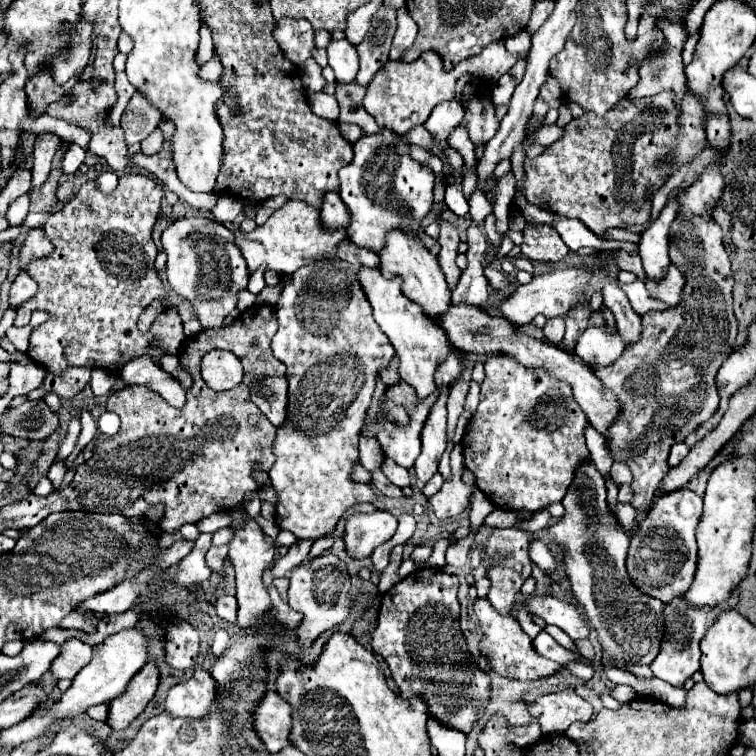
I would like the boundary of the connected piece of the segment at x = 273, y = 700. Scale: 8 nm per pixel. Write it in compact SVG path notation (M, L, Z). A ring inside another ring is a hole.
M267 690L253 706L253 730L269 752L279 752L289 744L291 706L273 690Z

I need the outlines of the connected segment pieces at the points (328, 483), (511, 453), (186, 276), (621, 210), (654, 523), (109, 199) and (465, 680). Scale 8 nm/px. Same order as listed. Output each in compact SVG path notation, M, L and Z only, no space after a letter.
M345 238L333 258L317 260L285 276L285 290L277 306L279 330L271 348L277 352L277 360L287 366L289 404L287 422L277 428L273 442L275 464L269 476L277 494L277 512L303 510L303 540L290 546L288 553L274 562L273 578L289 577L294 567L307 561L312 540L333 530L349 506L377 500L377 490L371 484L355 482L349 476L361 464L357 444L373 398L375 376L389 364L395 350L375 322L371 304L355 278L355 270L361 264L375 266L379 256Z
M495 354L485 362L485 380L481 384L481 402L463 438L465 468L477 476L477 488L503 510L539 512L553 502L561 502L571 484L577 462L587 458L583 426L587 416L571 396L565 382L555 382L545 370L525 368L505 354Z
M179 218L171 226L167 226L161 234L161 244L167 254L167 280L175 294L183 296L195 310L199 322L203 328L217 328L223 326L225 316L233 314L237 310L237 298L241 290L247 290L249 272L245 268L243 256L239 254L239 248L235 242L231 242L231 230L227 230L223 224L211 220L211 218Z
M689 88L685 90L679 106L675 104L675 92L665 90L651 98L637 98L635 102L623 100L619 106L615 106L615 110L603 114L603 118L597 114L583 114L581 118L573 118L563 128L563 136L555 144L547 146L537 158L525 160L525 198L547 212L581 220L599 238L603 238L607 228L649 222L651 200L655 192L673 172L703 152L707 142L705 122L707 112L703 108L703 100Z
M689 488L663 494L653 502L651 514L639 526L639 534L631 538L627 556L627 570L633 576L633 582L641 586L645 594L649 592L653 598L667 604L669 598L683 594L693 584L697 568L695 530L703 512L701 508L703 498Z
M121 174L119 186L111 194L103 194L95 188L95 182L87 182L77 190L77 194L45 222L45 232L55 244L55 252L47 258L41 258L39 262L31 262L31 276L39 284L39 290L29 302L25 302L17 310L15 326L29 326L31 314L35 310L45 310L49 314L49 320L41 326L35 326L31 330L29 338L29 350L27 356L39 366L45 366L53 370L55 374L63 372L67 366L99 366L107 372L113 372L119 376L125 362L133 356L139 356L147 342L155 336L159 340L159 346L153 354L155 362L159 362L159 356L163 352L179 354L185 342L181 316L175 308L167 308L163 314L157 316L151 330L147 334L141 334L137 330L137 318L143 308L147 308L153 300L165 298L167 292L163 288L161 278L155 272L155 256L157 248L151 240L153 224L159 216L163 200L163 188L157 180L147 178L143 174Z
M437 568L417 570L397 582L383 596L371 646L389 664L403 698L423 694L429 704L429 714L435 714L447 726L469 732L485 712L489 678L473 662L459 630L457 588L459 580Z

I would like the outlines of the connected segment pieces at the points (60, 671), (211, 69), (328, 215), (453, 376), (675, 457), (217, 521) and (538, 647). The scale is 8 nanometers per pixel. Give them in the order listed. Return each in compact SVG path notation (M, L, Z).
M69 638L62 644L61 654L52 662L51 674L55 678L73 680L75 674L89 664L91 648L79 638Z
M214 53L212 58L201 67L200 76L204 80L215 81L221 78L223 72L224 69L220 64L220 58L216 53Z
M327 192L323 198L323 208L321 208L321 228L323 230L337 230L337 228L347 228L351 214L345 210L345 204L341 198L335 196L335 192Z
M451 354L437 370L437 384L443 386L443 384L451 384L453 380L457 380L463 372L463 356L461 354Z
M681 442L681 444L673 444L673 448L671 448L671 456L669 456L669 466L673 468L673 466L677 466L685 456L687 456L687 452L689 452L689 448Z
M217 512L217 514L211 514L211 516L203 518L203 520L199 520L199 522L197 522L197 528L199 528L199 532L215 532L215 530L219 530L219 528L229 526L229 522L231 522L229 514Z
M541 632L535 640L533 640L533 648L537 654L541 654L543 658L549 658L557 664L567 664L569 660L577 660L575 652L565 650L553 636L549 636L547 632Z

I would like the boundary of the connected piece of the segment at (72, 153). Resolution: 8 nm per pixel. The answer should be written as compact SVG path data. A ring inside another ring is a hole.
M67 144L67 150L63 152L63 160L61 160L63 174L75 174L83 164L83 160L85 160L85 150L77 144Z

